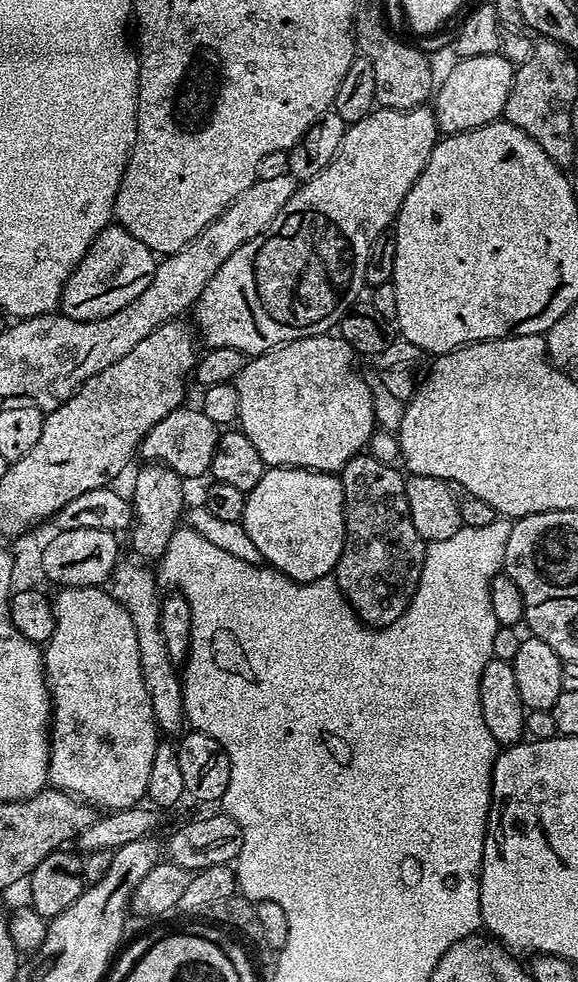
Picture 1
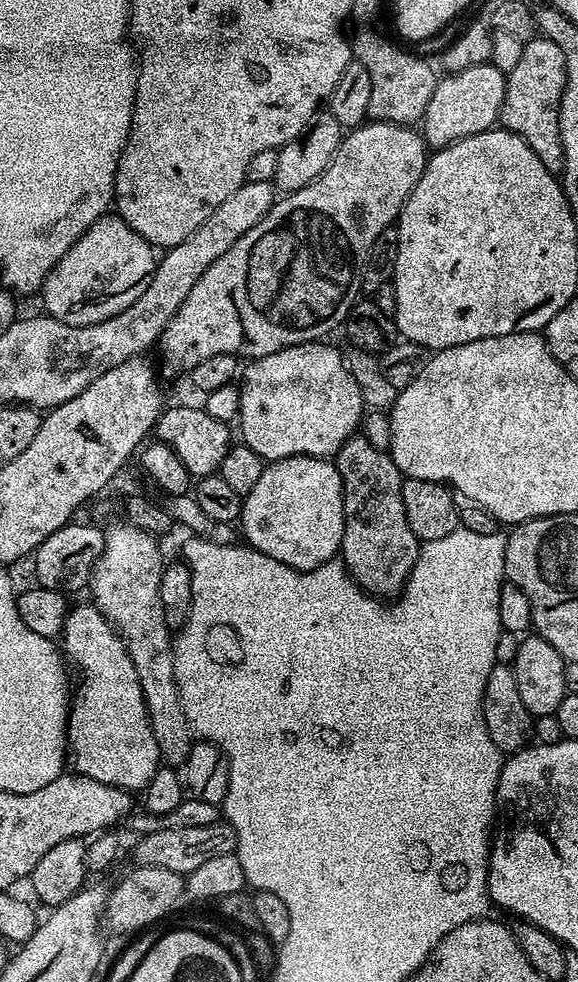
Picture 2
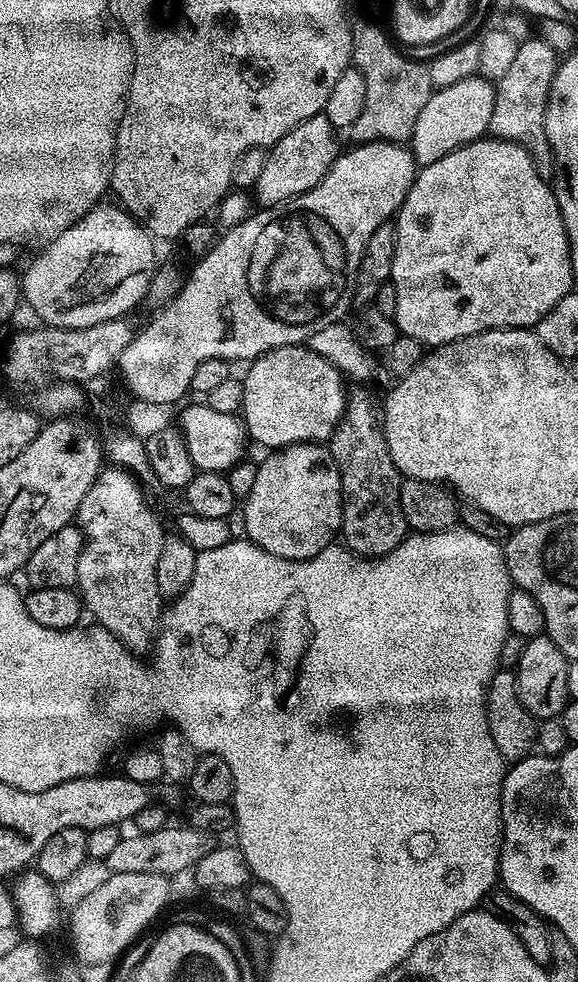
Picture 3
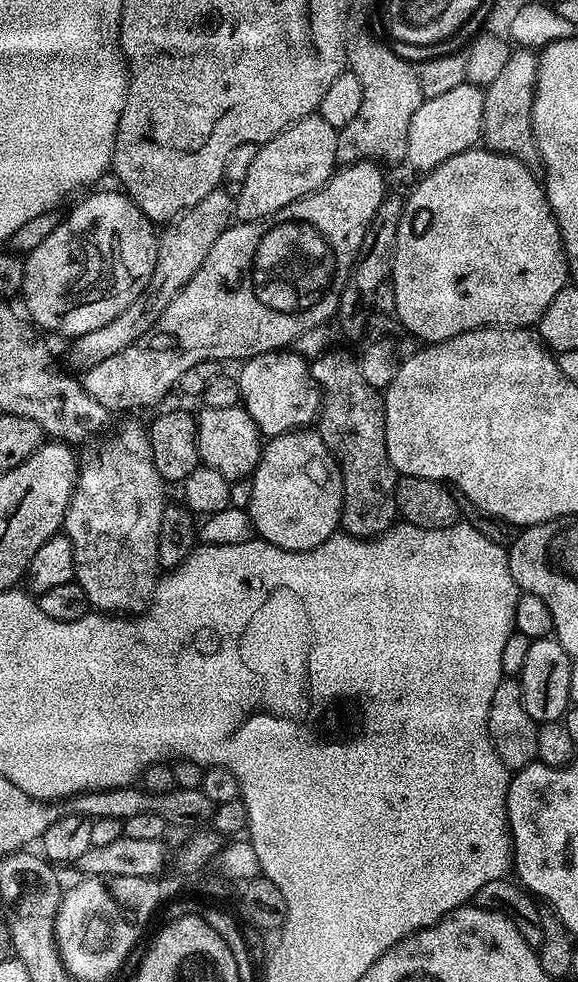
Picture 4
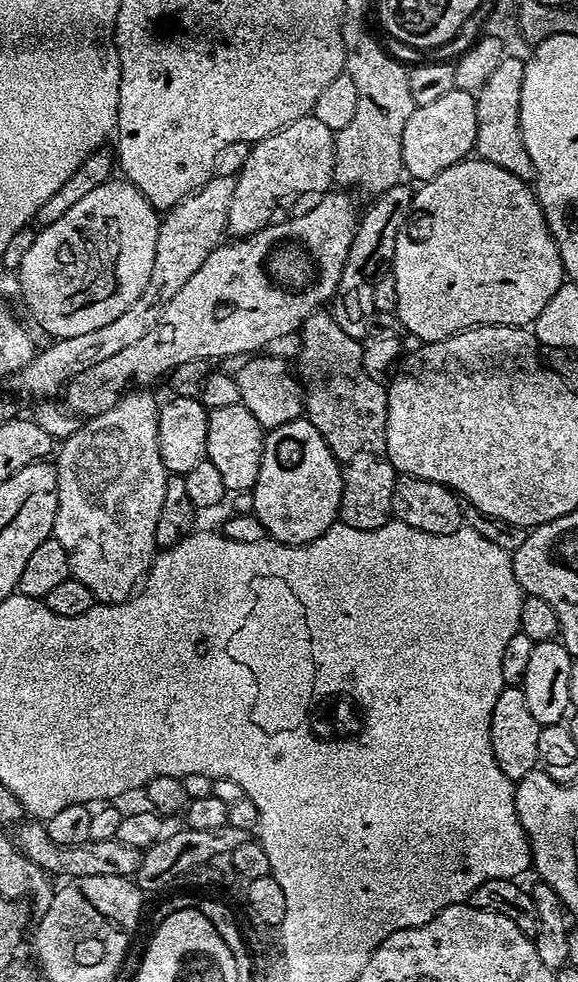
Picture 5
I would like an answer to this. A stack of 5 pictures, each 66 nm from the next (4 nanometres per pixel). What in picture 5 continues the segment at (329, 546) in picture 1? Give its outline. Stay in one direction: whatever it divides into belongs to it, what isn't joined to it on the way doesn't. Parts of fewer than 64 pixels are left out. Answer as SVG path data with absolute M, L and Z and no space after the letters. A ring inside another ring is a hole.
M306 418L267 429L258 482L251 492L254 496L254 514L271 539L277 540L279 544L309 544L314 542L314 538L326 534L326 530L331 524L337 523L340 515L343 485L336 456L322 434Z

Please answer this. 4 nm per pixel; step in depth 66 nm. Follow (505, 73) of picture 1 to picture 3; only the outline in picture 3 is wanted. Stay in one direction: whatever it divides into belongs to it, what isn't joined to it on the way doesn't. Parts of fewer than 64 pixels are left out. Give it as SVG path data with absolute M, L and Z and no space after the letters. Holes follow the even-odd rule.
M479 74L462 78L462 82L454 82L454 86L435 89L426 106L422 106L418 122L414 122L410 151L417 165L438 162L438 158L481 139L488 132L495 97L495 83Z

